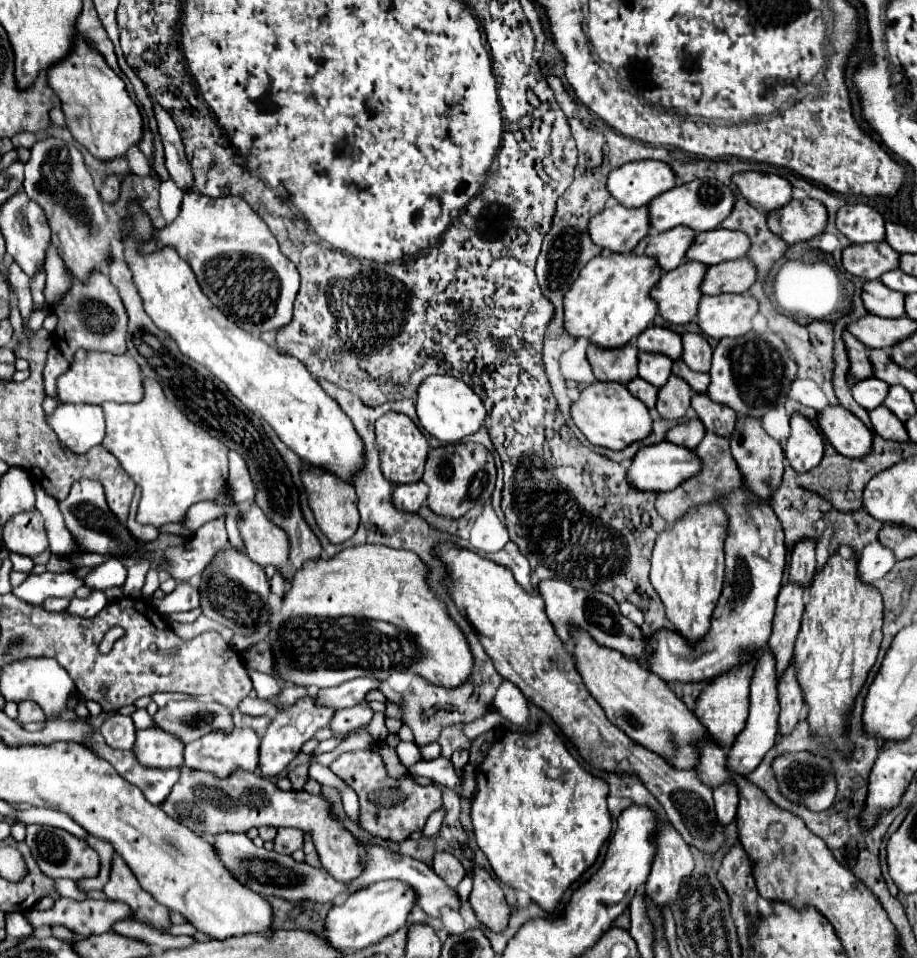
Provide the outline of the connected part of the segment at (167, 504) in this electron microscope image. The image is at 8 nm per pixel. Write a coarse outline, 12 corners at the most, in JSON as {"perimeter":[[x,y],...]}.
{"perimeter":[[145,380],[101,404],[103,446],[141,488],[137,522],[179,524],[227,486],[229,448]]}

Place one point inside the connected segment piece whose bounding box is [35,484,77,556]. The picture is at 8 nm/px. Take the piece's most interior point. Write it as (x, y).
(61, 542)

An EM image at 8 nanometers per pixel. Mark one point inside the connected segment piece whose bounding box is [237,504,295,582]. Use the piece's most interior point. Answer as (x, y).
(266, 544)

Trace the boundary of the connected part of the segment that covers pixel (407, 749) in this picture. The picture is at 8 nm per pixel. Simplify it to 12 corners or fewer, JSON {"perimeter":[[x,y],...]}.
{"perimeter":[[401,742],[397,754],[405,766],[423,760],[415,742]]}

